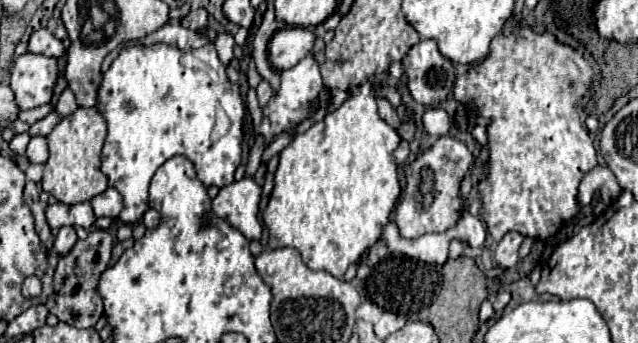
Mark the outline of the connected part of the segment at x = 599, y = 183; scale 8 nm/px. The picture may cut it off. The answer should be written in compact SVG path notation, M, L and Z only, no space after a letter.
M596 166L594 170L590 170L580 186L578 186L578 206L584 206L584 204L590 204L594 192L600 192L600 198L604 200L606 205L610 205L612 200L619 196L621 188L618 184L616 176L612 174L610 168L606 166Z

